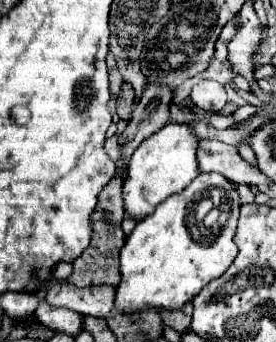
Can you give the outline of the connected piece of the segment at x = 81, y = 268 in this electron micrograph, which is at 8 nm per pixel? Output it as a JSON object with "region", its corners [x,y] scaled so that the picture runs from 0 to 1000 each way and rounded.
{"region":[[[409,518],[395,541],[366,558],[351,611],[337,617],[330,658],[337,658],[337,693],[322,722],[264,763],[264,798],[228,816],[236,827],[257,827],[272,839],[330,839],[330,833],[431,833],[438,822],[438,792],[431,792],[431,728],[453,711],[453,681],[438,670],[438,646],[453,640],[453,605],[446,605],[446,518]]]}

